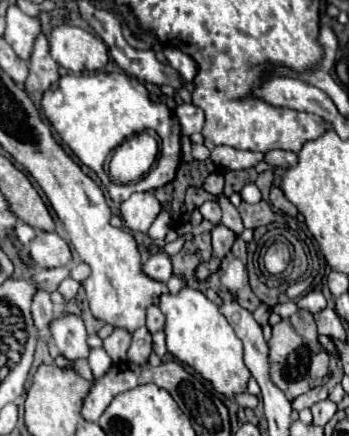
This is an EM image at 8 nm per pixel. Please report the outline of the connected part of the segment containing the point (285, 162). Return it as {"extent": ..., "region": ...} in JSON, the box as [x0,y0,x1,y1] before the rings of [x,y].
{"extent":[265,150,297,168],"region":[[[269,150],[265,152],[265,162],[269,162],[273,168],[289,168],[293,164],[297,164],[297,154],[295,152],[287,152],[287,150]]]}

